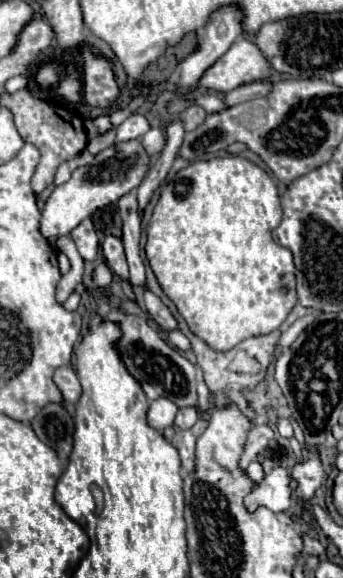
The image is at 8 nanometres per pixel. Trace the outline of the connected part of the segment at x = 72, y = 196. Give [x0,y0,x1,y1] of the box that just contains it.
[40,140,150,252]

